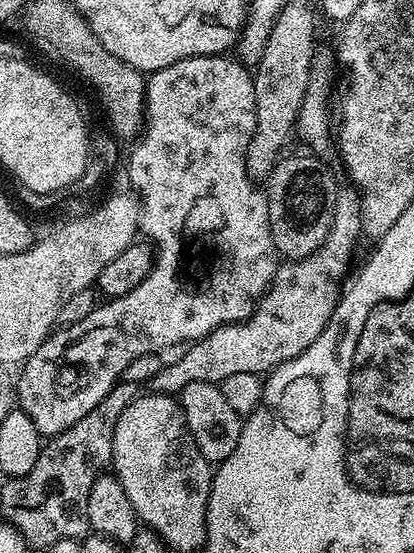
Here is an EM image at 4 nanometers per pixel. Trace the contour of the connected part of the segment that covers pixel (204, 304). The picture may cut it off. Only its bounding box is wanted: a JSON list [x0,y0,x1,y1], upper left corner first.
[17,55,277,439]

